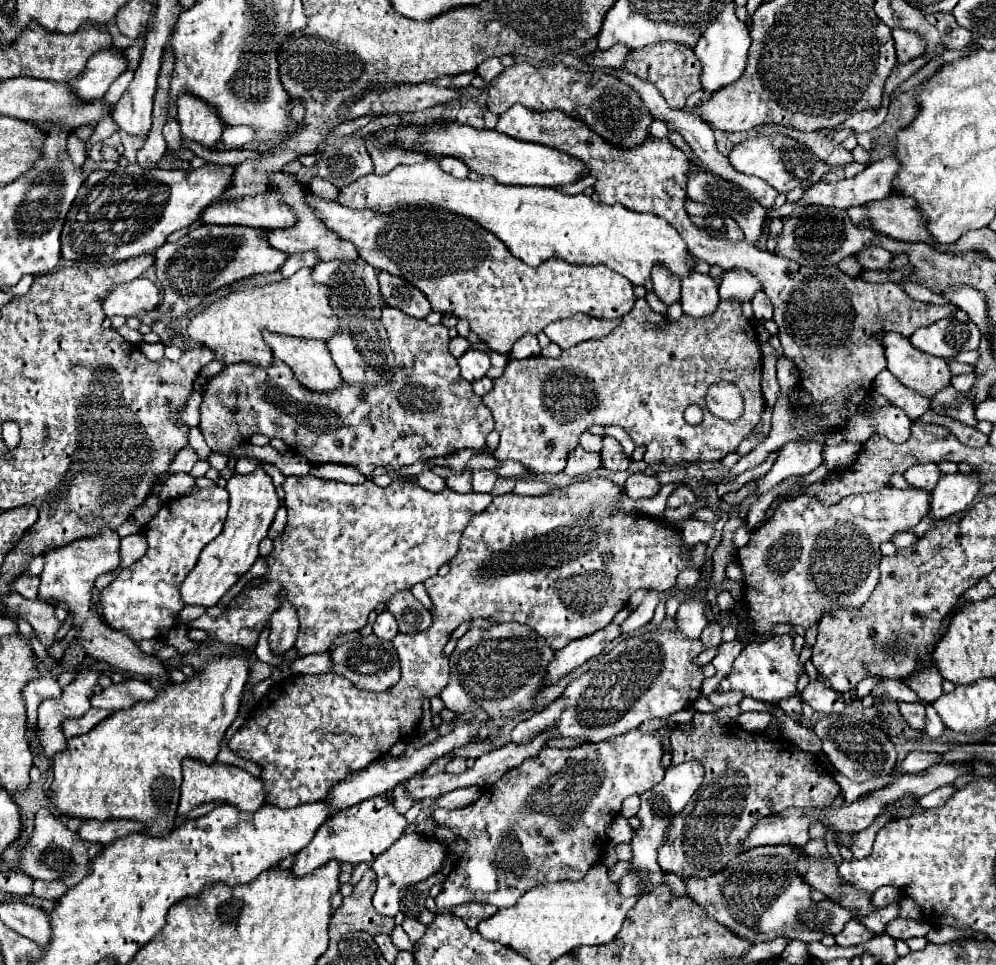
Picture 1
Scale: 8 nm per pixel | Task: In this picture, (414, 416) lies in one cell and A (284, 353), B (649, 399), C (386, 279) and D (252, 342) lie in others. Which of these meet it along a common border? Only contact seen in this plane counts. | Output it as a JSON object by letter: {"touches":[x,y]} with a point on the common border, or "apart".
{"A":{"touches":[300,381]},"B":{"touches":[489,411]},"C":{"touches":[405,313]},"D":{"touches":[251,363]}}

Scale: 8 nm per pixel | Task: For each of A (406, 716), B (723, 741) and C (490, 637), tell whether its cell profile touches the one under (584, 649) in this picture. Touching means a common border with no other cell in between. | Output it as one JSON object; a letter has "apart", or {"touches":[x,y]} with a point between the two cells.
{"A":{"touches":[583,636]},"B":"apart","C":{"touches":[549,666]}}

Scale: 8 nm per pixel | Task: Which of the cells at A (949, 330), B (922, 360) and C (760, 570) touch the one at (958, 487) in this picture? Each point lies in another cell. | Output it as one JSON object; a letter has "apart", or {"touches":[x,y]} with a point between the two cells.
{"A":"apart","B":"apart","C":{"touches":[929,502]}}

